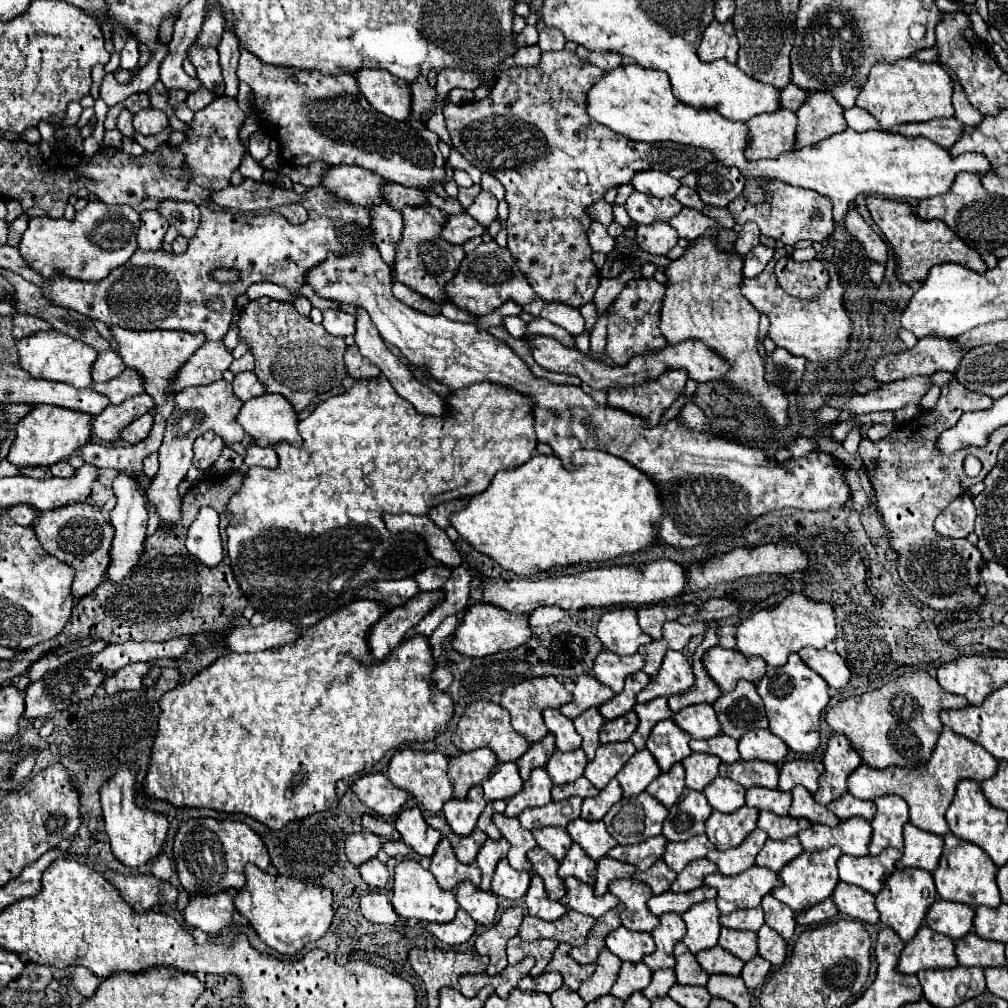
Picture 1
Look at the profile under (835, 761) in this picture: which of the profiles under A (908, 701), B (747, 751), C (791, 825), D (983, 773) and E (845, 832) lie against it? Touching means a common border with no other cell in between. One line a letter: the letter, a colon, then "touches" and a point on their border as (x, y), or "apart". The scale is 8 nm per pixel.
A: touches (851, 744)
B: apart
C: apart
D: touches (849, 774)
E: apart

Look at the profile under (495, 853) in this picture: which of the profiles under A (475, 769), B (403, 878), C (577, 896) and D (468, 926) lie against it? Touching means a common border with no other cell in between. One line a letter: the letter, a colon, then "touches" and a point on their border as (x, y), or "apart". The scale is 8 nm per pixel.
A: apart
B: apart
C: apart
D: apart

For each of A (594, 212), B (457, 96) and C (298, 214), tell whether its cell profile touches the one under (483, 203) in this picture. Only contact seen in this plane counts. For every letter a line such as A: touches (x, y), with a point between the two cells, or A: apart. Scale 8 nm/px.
A: apart
B: apart
C: apart

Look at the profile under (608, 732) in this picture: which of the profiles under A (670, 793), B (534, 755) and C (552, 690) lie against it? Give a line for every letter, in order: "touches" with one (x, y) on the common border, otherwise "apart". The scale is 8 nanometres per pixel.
A: apart
B: apart
C: apart

